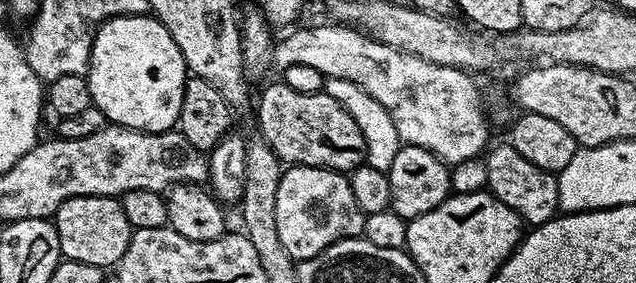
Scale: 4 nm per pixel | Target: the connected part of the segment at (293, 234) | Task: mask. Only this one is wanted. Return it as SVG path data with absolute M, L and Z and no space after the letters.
M290 165L283 170L276 189L276 233L295 261L314 259L341 239L361 236L366 216L352 197L349 178L327 167Z

